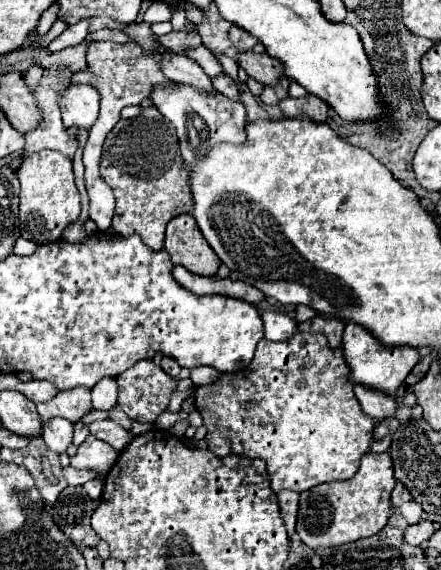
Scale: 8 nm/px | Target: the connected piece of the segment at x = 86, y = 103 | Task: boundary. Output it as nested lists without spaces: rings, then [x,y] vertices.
[[[71,84],[59,92],[65,128],[91,128],[99,114],[99,92],[87,84]]]

